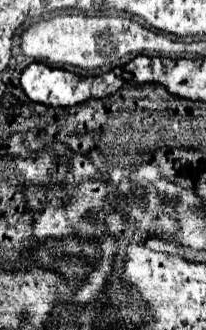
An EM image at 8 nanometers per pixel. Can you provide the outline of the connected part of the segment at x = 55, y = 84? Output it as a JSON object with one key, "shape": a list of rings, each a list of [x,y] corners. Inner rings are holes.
{"shape":[[[38,61],[30,63],[22,71],[20,85],[32,101],[52,107],[68,107],[90,97],[104,97],[104,93],[94,93],[98,89],[90,89],[88,77],[76,75],[66,69],[54,69]]]}

